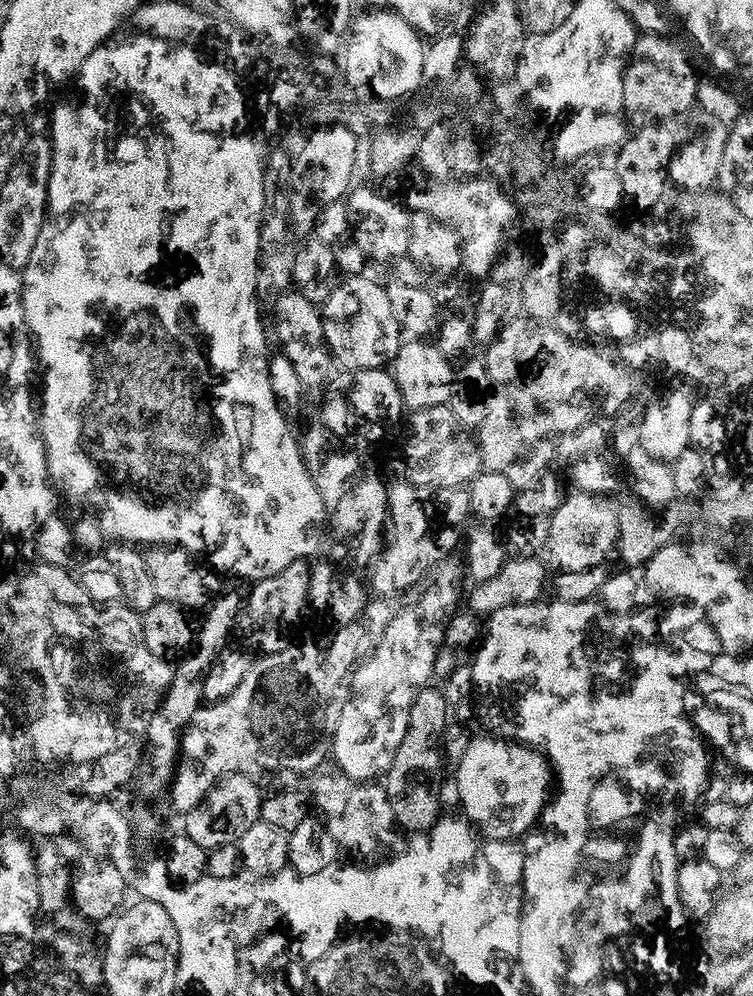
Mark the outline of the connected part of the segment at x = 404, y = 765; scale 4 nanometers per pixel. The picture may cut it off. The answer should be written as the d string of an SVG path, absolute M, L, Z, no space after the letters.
M425 686L414 698L414 706L410 706L410 722L406 726L406 738L402 738L402 746L398 746L398 754L394 754L394 762L390 762L387 772L382 777L386 790L386 798L390 798L390 810L394 810L394 818L401 829L408 834L423 834L436 824L442 815L440 809L440 792L436 783L440 780L440 767L446 761L440 751L442 726L446 726L446 698L439 687Z

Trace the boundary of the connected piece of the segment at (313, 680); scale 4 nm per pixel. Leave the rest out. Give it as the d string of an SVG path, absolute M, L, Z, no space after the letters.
M388 598L369 599L358 618L335 629L336 633L329 638L328 644L315 644L312 640L305 644L289 643L276 652L253 659L242 672L242 682L238 682L226 698L201 706L180 740L180 758L176 761L176 775L170 785L173 810L177 814L189 812L198 806L198 802L202 802L202 798L222 776L234 772L253 778L279 768L294 774L315 773L321 767L319 764L329 759L334 726L338 726L338 714L342 714L353 672L375 650L378 642L382 642L382 634L386 634L386 626L390 626L398 610L397 605L392 603Z

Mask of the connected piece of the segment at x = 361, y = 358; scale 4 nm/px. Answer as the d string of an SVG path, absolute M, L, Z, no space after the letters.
M348 274L333 284L332 293L324 299L320 308L320 319L324 322L324 333L333 361L345 369L383 368L391 365L398 354L402 343L402 329L398 318L394 318L390 301L386 298L386 290L381 281L371 280L368 274Z

